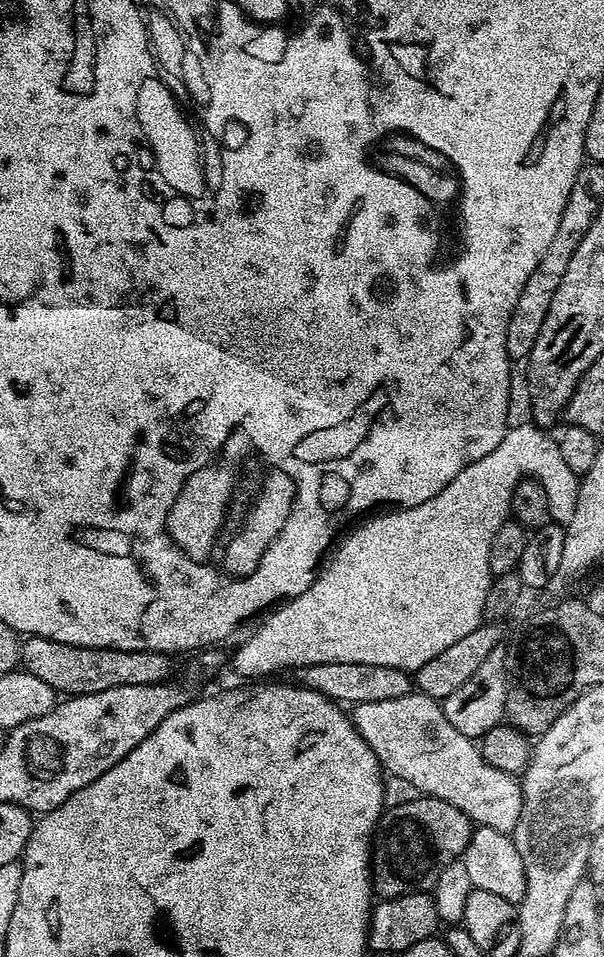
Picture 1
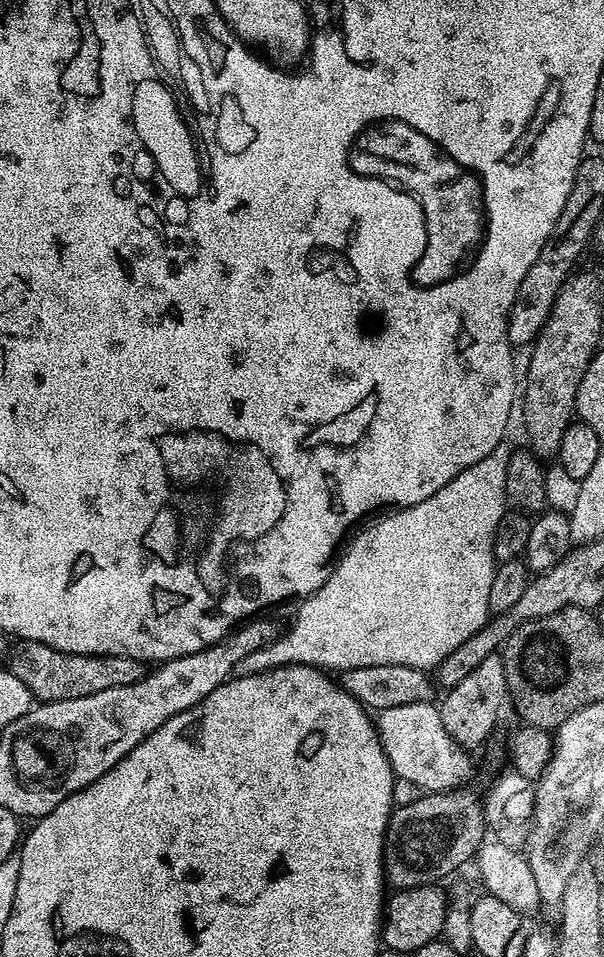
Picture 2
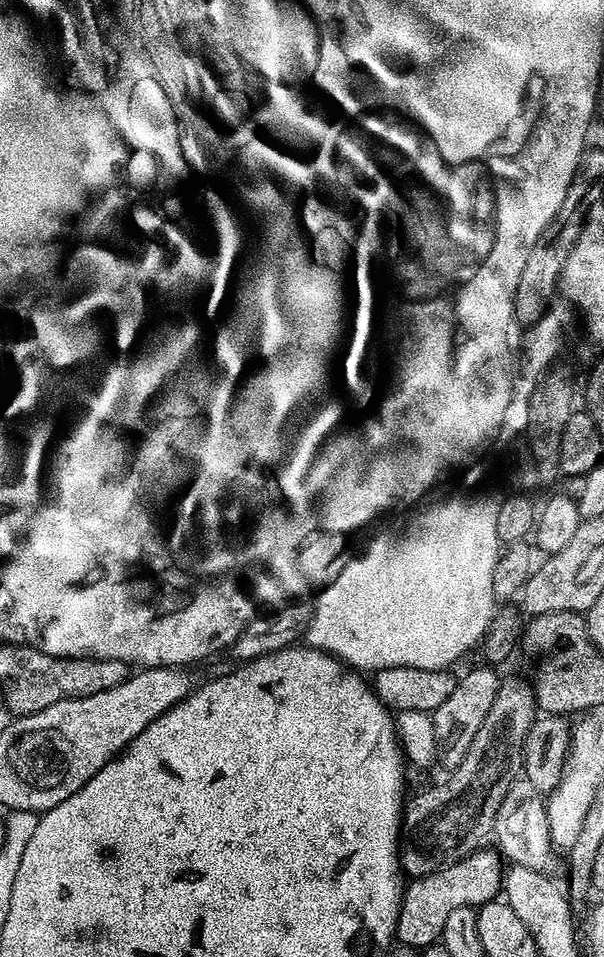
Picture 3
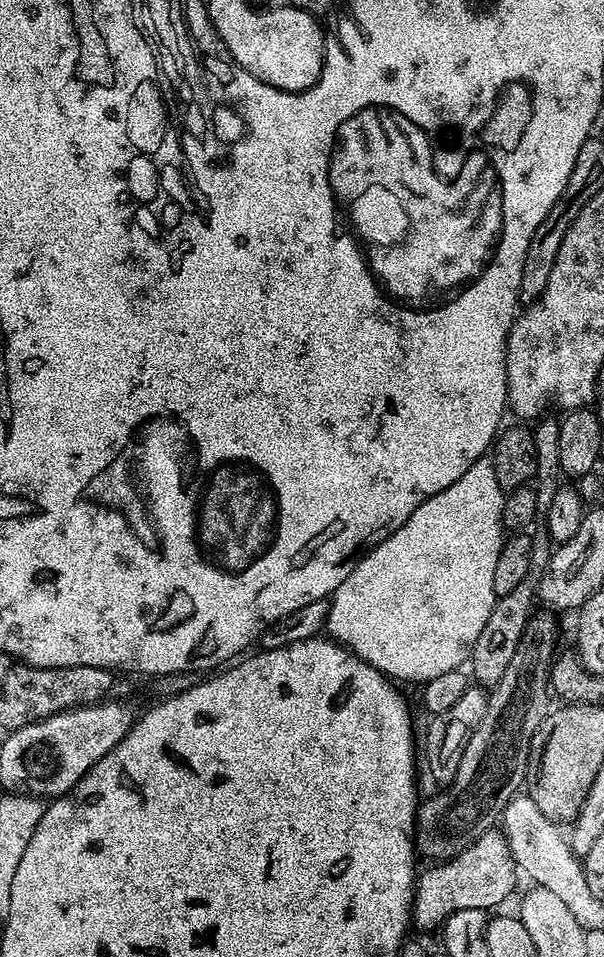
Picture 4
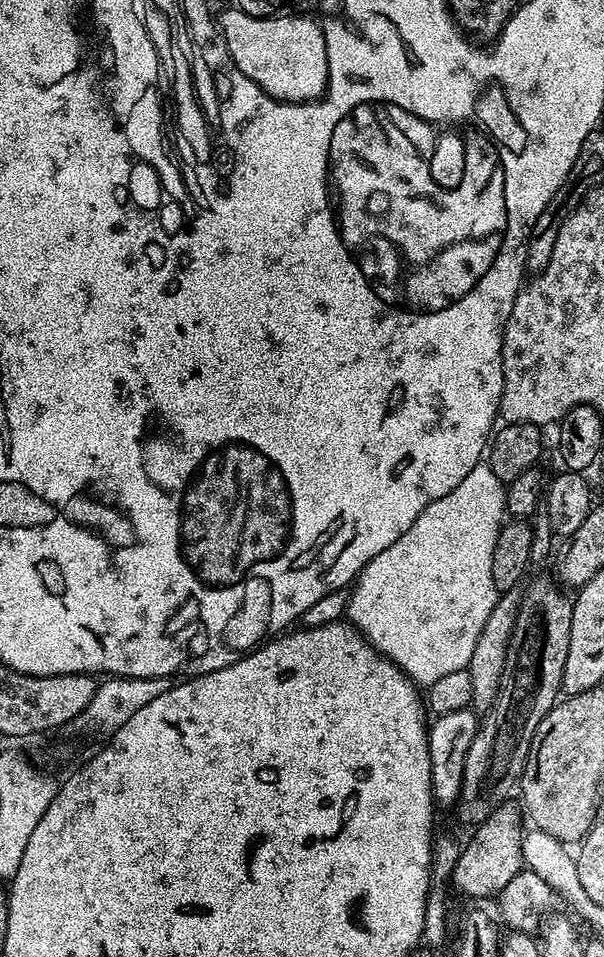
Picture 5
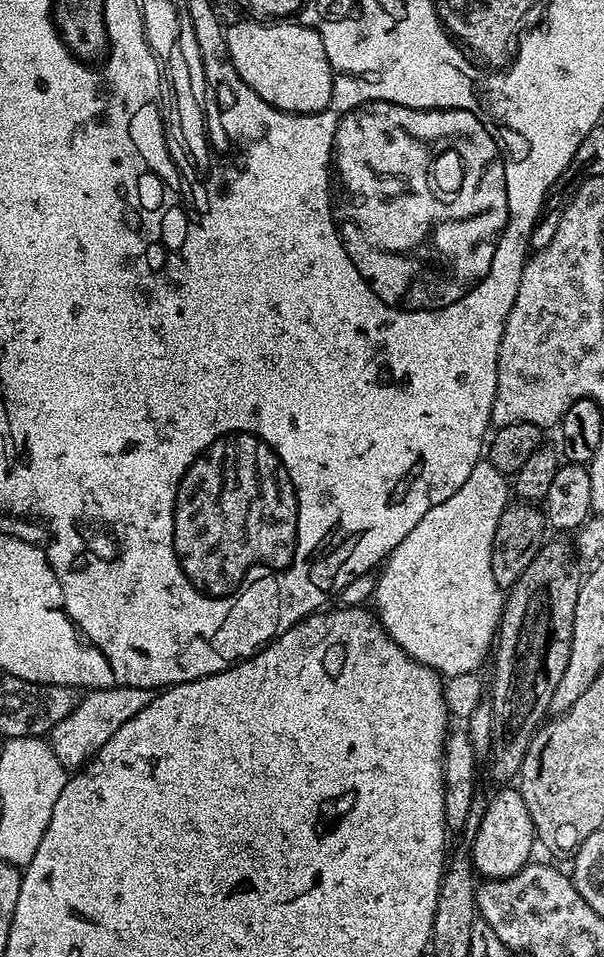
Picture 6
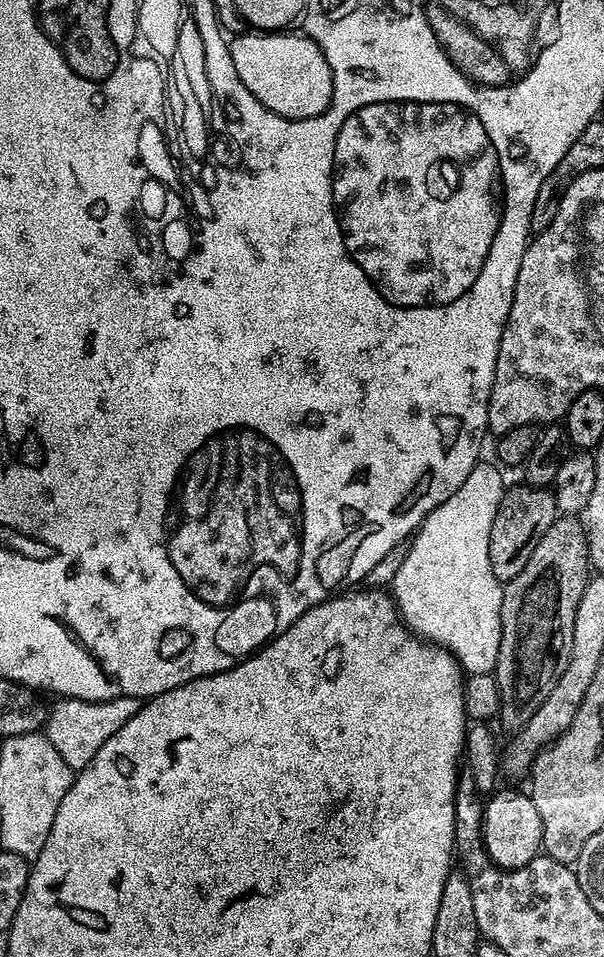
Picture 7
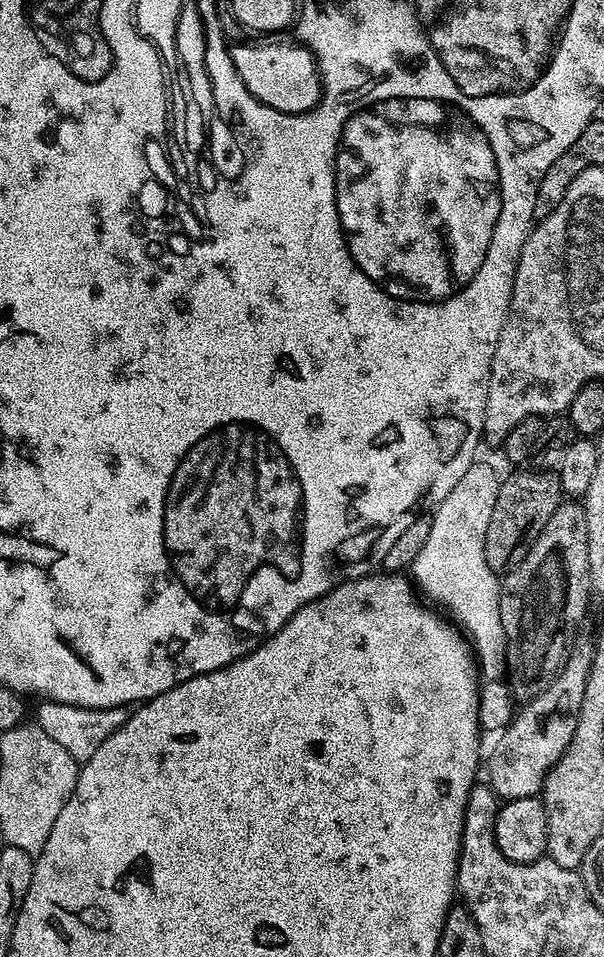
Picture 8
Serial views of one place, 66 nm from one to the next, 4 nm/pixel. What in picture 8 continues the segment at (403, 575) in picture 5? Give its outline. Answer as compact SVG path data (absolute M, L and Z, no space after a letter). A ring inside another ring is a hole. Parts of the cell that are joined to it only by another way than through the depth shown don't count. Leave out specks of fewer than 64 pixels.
M473 462L470 466L470 470L466 470L466 474L462 474L458 486L454 486L454 490L450 490L450 494L446 494L444 501L436 505L430 516L430 534L426 534L426 542L422 542L422 548L418 550L418 554L413 560L410 567L410 574L413 576L411 576L411 579L414 581L417 589L420 587L434 603L441 604L441 606L460 623L461 630L459 629L459 631L466 637L467 643L474 653L474 660L478 665L479 671L481 673L484 671L485 673L483 675L489 680L499 680L506 672L504 662L504 631L502 630L502 614L500 613L500 585L502 580L494 570L490 570L490 566L486 562L486 526L490 526L490 514L494 510L494 498L498 498L498 490L500 489L502 480L501 477L496 477L496 472L490 465L480 463L481 462Z

